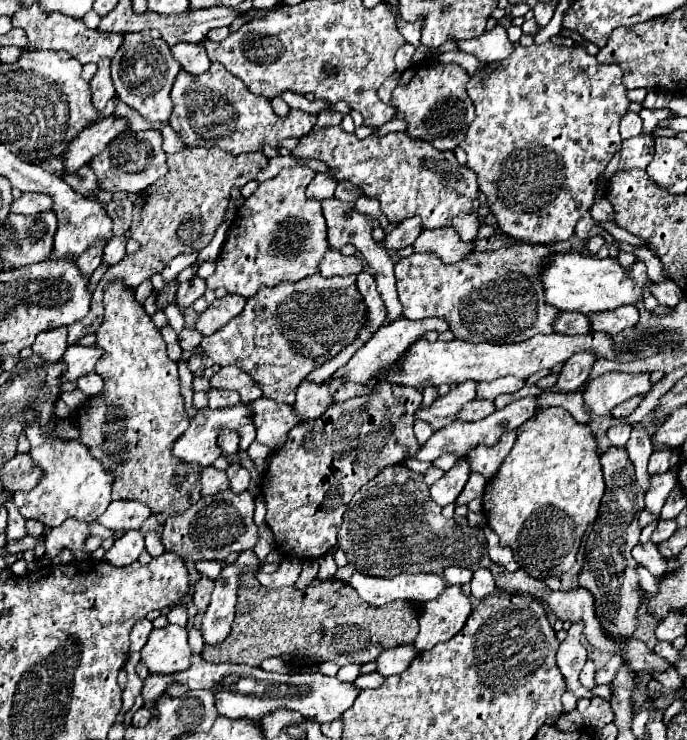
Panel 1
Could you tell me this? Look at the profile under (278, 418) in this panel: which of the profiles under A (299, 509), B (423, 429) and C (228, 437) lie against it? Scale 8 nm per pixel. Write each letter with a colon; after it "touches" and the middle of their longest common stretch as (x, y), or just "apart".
A: touches (286, 437)
B: apart
C: apart

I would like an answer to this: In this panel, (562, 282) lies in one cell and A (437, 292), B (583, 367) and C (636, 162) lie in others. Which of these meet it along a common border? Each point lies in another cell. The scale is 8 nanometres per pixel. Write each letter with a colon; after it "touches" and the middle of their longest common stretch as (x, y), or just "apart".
A: touches (545, 289)
B: apart
C: apart

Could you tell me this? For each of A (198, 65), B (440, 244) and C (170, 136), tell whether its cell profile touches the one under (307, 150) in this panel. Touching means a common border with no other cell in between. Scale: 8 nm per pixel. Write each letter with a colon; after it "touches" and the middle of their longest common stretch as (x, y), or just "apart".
A: apart
B: touches (450, 229)
C: apart

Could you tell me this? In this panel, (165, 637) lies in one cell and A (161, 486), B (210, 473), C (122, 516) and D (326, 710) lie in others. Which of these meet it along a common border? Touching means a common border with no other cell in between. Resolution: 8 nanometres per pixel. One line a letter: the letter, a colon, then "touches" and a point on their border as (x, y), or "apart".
A: apart
B: apart
C: apart
D: touches (175, 673)

